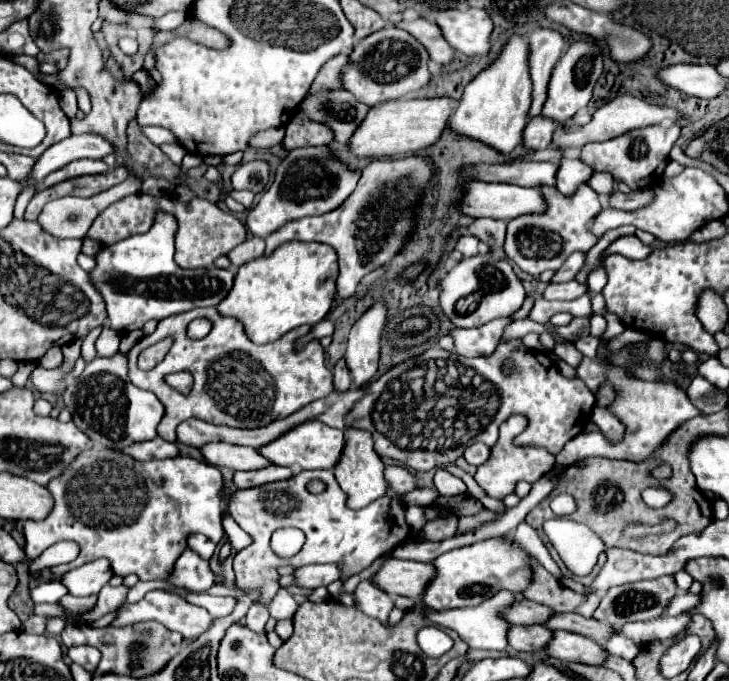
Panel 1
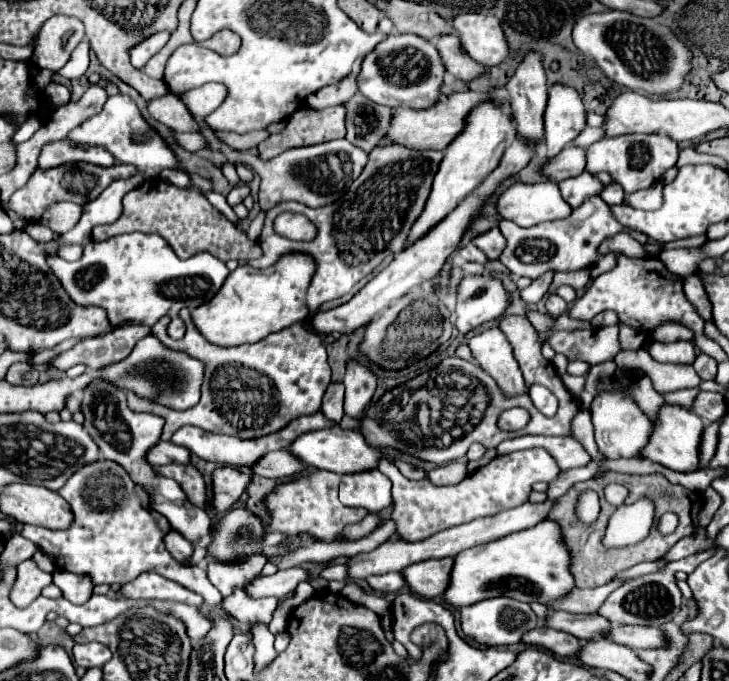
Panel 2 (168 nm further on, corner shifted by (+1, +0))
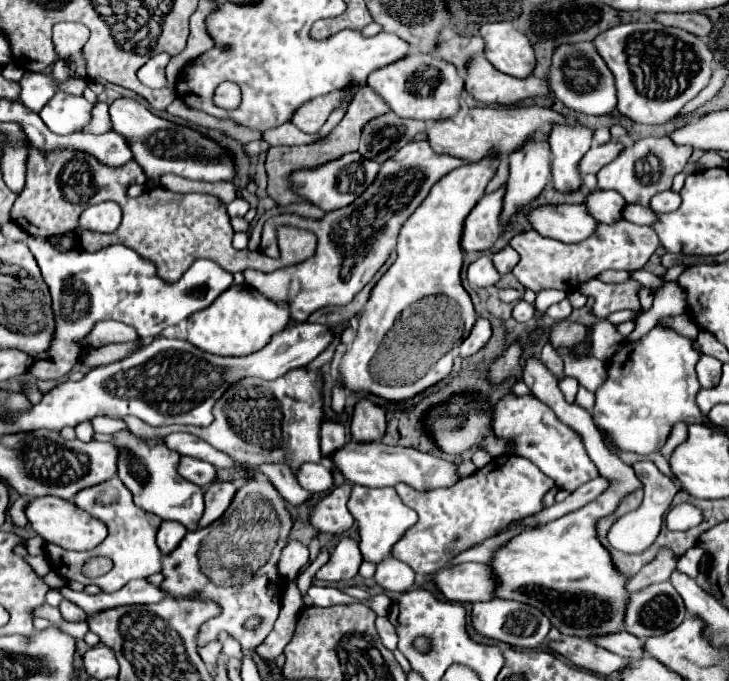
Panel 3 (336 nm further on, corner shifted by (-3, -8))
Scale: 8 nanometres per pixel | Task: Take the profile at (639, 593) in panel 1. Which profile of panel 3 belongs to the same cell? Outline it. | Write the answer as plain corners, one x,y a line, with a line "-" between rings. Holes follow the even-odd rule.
670,582
652,584
640,592
634,592
630,594
626,604
624,630
638,638
666,634
668,608
670,608
670,630
672,630
684,620
686,608

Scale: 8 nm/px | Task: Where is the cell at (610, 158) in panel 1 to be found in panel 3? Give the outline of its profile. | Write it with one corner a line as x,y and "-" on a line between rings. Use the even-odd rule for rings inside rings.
668,136
662,138
642,138
632,146
624,148
610,164
606,164
598,176
600,190
616,190
628,204
648,206
650,198
658,192
670,190
672,178
682,172
684,164
692,154
690,146
676,146

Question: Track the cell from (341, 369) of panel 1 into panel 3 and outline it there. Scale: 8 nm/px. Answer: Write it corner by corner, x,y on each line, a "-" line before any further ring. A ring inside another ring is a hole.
326,418
322,422
322,432
320,432
320,440
322,440
322,458
330,456
334,450
342,448
346,444
346,434
344,434
344,424
332,418

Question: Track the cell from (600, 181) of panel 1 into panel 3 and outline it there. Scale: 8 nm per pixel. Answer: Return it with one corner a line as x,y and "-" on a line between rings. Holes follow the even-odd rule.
626,204
626,212
622,212
622,218
640,226
650,226
656,220
656,214
646,208
646,206
634,206
634,204

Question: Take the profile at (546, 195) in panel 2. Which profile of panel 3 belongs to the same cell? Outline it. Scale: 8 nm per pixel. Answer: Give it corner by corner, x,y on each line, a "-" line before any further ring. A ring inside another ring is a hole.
544,204
528,210
526,218
538,234
568,244
582,242
598,226
582,204

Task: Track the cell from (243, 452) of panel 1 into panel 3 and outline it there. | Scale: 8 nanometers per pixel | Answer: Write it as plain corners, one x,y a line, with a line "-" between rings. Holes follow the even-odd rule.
302,464
302,468
298,468
296,472
296,480
298,484
316,494
316,492
328,492
332,488
332,470
326,464

